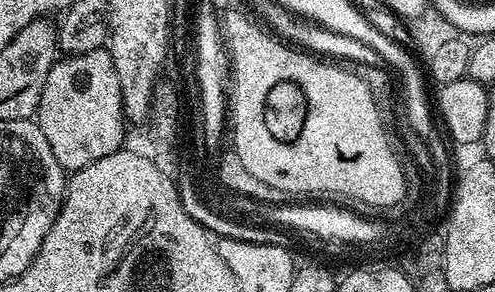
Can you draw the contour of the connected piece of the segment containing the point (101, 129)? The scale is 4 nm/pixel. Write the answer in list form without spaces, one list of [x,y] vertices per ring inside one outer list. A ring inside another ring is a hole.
[[[108,50],[58,58],[51,73],[47,73],[47,85],[43,85],[43,97],[37,106],[35,122],[43,137],[47,137],[47,145],[51,145],[55,161],[59,161],[59,165],[69,173],[91,165],[91,161],[99,161],[99,157],[122,150],[127,120],[119,89],[119,73],[115,73],[115,61]]]

